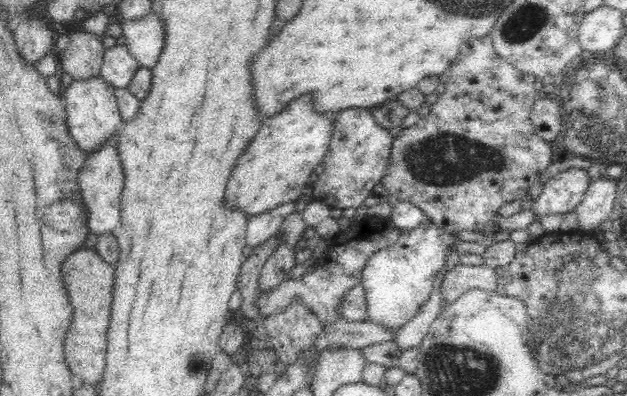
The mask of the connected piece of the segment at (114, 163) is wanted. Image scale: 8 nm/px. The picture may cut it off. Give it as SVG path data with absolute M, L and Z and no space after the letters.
M116 136L108 139L99 149L91 152L80 169L77 181L79 184L82 203L86 209L85 221L89 232L102 236L110 234L121 221L121 194L124 188L124 169L118 158Z

